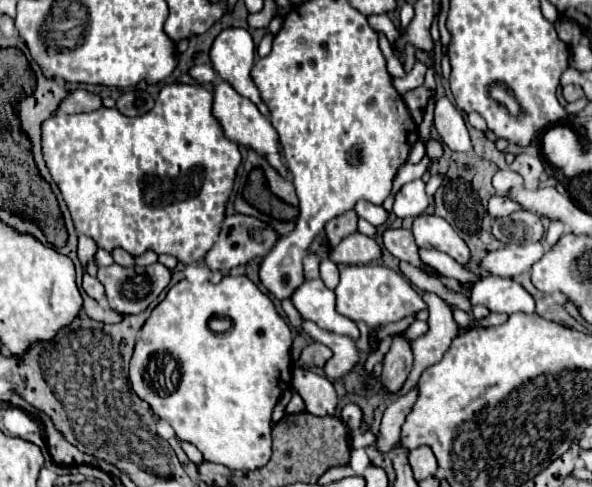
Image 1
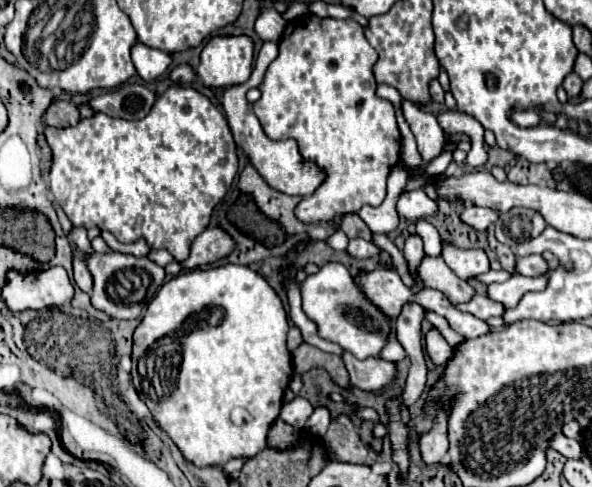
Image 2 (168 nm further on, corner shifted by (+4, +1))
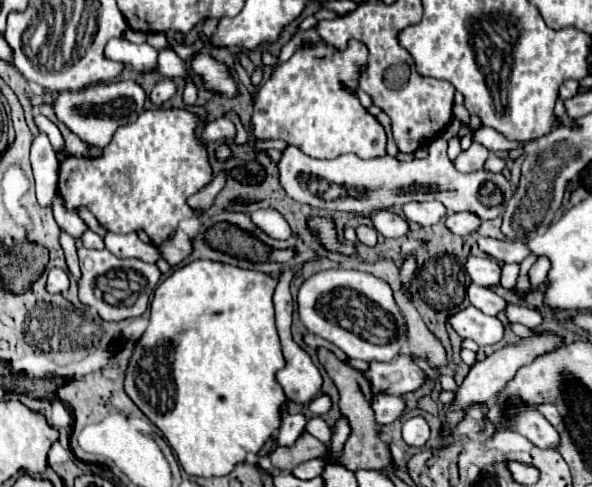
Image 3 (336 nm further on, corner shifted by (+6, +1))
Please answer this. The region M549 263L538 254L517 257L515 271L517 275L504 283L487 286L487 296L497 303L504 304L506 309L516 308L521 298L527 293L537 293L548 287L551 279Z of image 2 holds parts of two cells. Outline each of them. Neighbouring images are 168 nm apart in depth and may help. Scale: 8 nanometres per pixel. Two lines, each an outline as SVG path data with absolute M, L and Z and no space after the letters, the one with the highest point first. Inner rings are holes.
M529 254L528 256L517 257L515 271L517 275L522 276L541 276L551 270L549 263L538 254Z
M551 270L541 276L512 275L504 283L489 284L487 296L497 303L504 304L506 309L516 308L527 293L537 293L547 288L549 279L551 279Z

